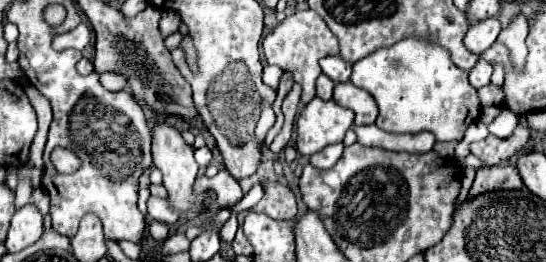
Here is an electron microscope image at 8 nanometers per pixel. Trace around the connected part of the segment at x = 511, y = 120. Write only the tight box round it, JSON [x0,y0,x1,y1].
[488,106,518,138]

